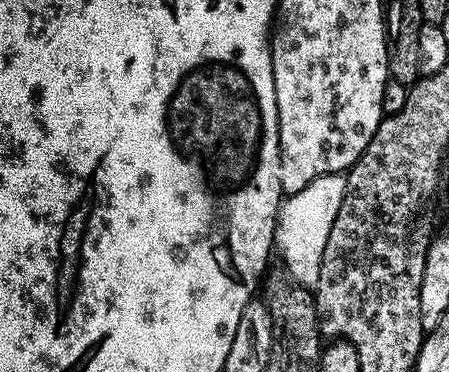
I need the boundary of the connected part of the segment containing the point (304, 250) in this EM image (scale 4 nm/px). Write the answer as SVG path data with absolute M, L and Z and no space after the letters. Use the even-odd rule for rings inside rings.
M327 174L318 176L302 192L287 195L280 203L280 213L276 216L275 249L280 250L283 269L300 286L314 288L318 284L318 272L322 268L322 252L326 252L326 236L330 236L330 228L334 228L334 216L338 216L338 208L342 208L342 200L346 192L347 177L344 174Z

